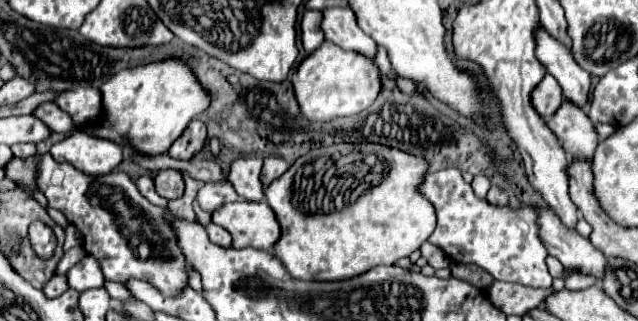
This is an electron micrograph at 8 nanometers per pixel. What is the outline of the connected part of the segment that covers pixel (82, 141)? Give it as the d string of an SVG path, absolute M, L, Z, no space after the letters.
M78 129L64 141L52 145L50 155L58 163L70 163L86 175L110 173L124 159L120 145L98 137L88 137L88 133Z

